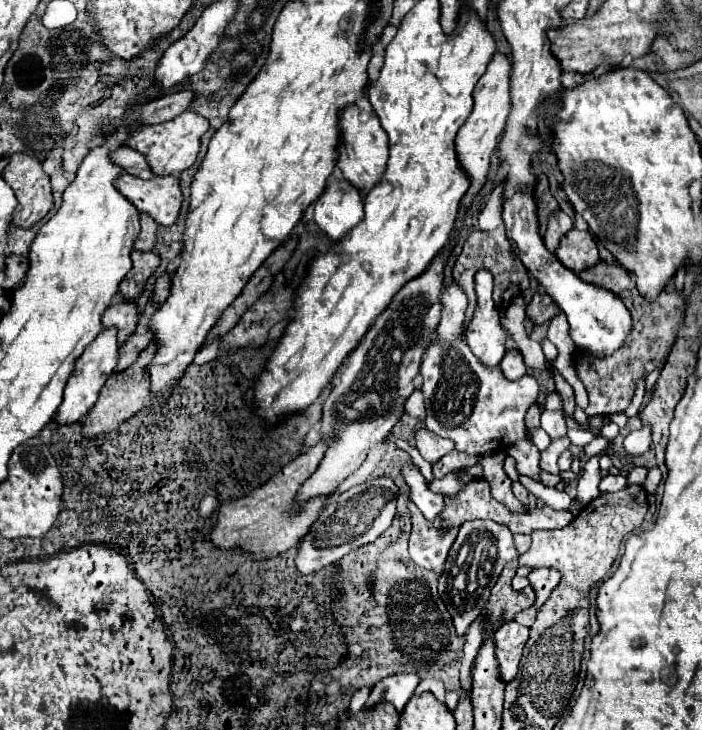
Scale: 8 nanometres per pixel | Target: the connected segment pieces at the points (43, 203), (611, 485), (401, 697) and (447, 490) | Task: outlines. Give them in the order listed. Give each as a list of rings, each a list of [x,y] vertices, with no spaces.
[[[14,154],[10,164],[2,170],[4,180],[10,184],[18,198],[18,210],[14,212],[14,226],[32,228],[52,208],[50,178],[42,170],[42,164],[26,154]]]
[[[607,475],[601,479],[599,490],[601,493],[614,493],[627,486],[627,479],[622,475]]]
[[[394,674],[378,684],[372,686],[372,692],[364,704],[364,708],[372,708],[380,702],[390,702],[398,712],[404,710],[406,702],[412,698],[416,686],[418,686],[418,676],[416,674]]]
[[[458,470],[458,472],[446,474],[442,480],[432,480],[432,482],[428,482],[428,486],[430,486],[432,492],[454,500],[454,498],[460,494],[462,486],[466,486],[466,482],[470,482],[470,480],[476,480],[476,478],[470,476],[466,470]]]

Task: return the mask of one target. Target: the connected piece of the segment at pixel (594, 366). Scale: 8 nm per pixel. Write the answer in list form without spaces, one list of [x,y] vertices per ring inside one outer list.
[[[600,262],[594,268],[578,272],[578,276],[584,282],[590,282],[594,286],[614,292],[618,298],[622,298],[622,302],[626,304],[626,308],[632,314],[632,324],[634,324],[632,334],[630,334],[628,342],[616,354],[612,354],[608,358],[596,358],[586,352],[578,352],[576,362],[574,362],[574,366],[578,370],[578,378],[582,380],[586,392],[588,392],[588,400],[590,400],[590,404],[586,406],[584,412],[588,416],[596,416],[596,414],[610,416],[614,412],[624,412],[632,404],[634,390],[636,390],[636,384],[640,378],[644,378],[648,372],[664,366],[666,356],[668,356],[672,344],[676,342],[678,330],[684,324],[686,302],[676,292],[674,282],[668,282],[668,286],[662,290],[662,294],[654,302],[648,302],[646,298],[642,298],[638,294],[634,274],[624,270],[618,264],[610,266],[606,262]]]

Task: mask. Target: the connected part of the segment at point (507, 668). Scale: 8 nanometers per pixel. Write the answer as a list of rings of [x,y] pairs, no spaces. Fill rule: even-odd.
[[[518,622],[504,624],[494,634],[494,640],[498,650],[498,660],[500,660],[500,672],[502,672],[502,678],[508,682],[518,672],[518,662],[522,658],[524,644],[528,640],[528,628]]]

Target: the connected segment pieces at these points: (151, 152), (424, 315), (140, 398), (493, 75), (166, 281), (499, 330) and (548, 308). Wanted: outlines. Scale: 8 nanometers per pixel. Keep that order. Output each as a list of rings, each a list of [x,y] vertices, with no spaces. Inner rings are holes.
[[[186,110],[180,116],[176,116],[174,120],[168,120],[168,122],[162,122],[162,124],[154,124],[154,126],[142,126],[142,130],[138,128],[128,138],[126,146],[142,152],[146,156],[150,168],[154,170],[154,174],[170,176],[174,172],[188,170],[196,162],[196,156],[200,152],[200,138],[208,130],[208,126],[210,124],[206,122],[206,118],[202,118],[200,114],[194,114],[192,110]]]
[[[446,252],[436,256],[432,260],[432,264],[426,268],[426,272],[422,272],[422,276],[410,280],[392,298],[390,306],[376,318],[374,326],[366,332],[366,336],[362,338],[358,348],[352,352],[350,362],[344,368],[344,372],[340,372],[334,378],[334,388],[332,388],[328,400],[324,402],[324,418],[322,418],[322,438],[328,442],[328,450],[326,450],[324,460],[320,462],[318,470],[300,488],[300,492],[296,496],[298,504],[304,504],[312,496],[334,494],[340,488],[340,484],[364,462],[364,458],[370,452],[370,448],[376,446],[380,440],[384,440],[390,434],[390,430],[394,428],[394,424],[400,420],[400,416],[404,412],[404,400],[414,390],[412,380],[418,374],[420,362],[422,362],[422,354],[430,346],[432,334],[436,332],[436,326],[440,322],[442,306],[440,306],[438,294],[440,294],[440,290],[444,286],[442,284],[442,270],[444,270],[446,256],[448,256]]]
[[[138,356],[138,360],[132,366],[128,366],[124,372],[114,372],[108,378],[108,382],[102,386],[98,402],[84,418],[82,434],[96,436],[102,432],[112,432],[118,428],[118,424],[122,424],[124,420],[134,416],[148,404],[150,404],[150,374],[146,374],[146,366],[140,366],[140,356]]]
[[[496,52],[488,64],[486,74],[478,80],[476,88],[474,88],[474,110],[470,114],[470,118],[466,120],[466,124],[458,130],[456,136],[456,152],[458,152],[458,160],[460,166],[464,168],[464,172],[470,178],[470,190],[466,192],[466,196],[460,202],[460,212],[456,218],[456,226],[460,224],[462,216],[464,216],[464,208],[468,208],[474,200],[474,196],[478,194],[478,190],[482,188],[482,184],[486,182],[486,174],[488,174],[488,164],[490,164],[490,156],[498,146],[498,138],[504,130],[506,118],[510,112],[510,60],[506,54]]]
[[[166,272],[166,274],[162,274],[162,276],[156,280],[156,288],[154,288],[152,302],[162,304],[162,302],[168,298],[168,294],[170,294],[170,280],[172,280],[172,276],[174,276],[174,272]]]
[[[478,270],[476,274],[476,296],[478,306],[466,328],[466,342],[484,366],[494,368],[506,354],[508,334],[500,324],[500,312],[492,300],[492,274],[488,270]]]
[[[536,292],[532,302],[526,306],[526,316],[532,320],[532,324],[550,322],[558,314],[560,314],[560,308],[554,304],[554,300],[546,292]]]

